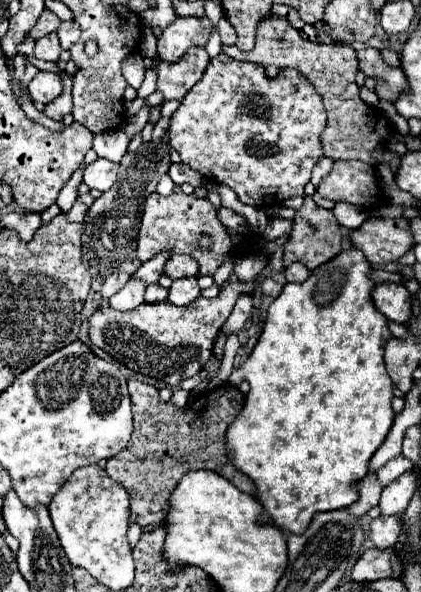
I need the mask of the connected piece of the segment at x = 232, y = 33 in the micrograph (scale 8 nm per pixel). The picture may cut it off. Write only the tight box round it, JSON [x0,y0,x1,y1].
[218,18,237,45]

